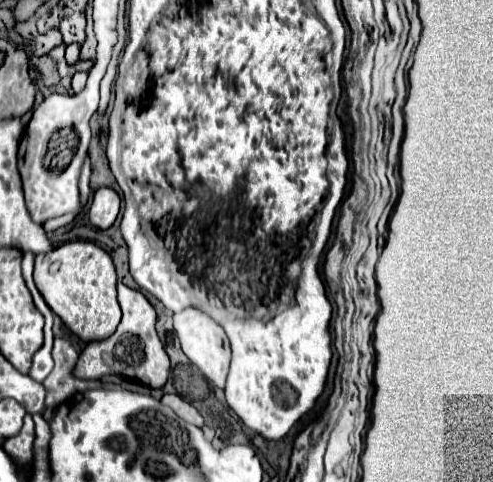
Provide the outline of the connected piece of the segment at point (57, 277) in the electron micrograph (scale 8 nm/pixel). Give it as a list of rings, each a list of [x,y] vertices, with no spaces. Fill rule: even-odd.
[[[75,240],[61,244],[49,254],[35,258],[35,284],[49,308],[67,324],[67,328],[85,342],[109,338],[121,322],[117,302],[117,274],[111,256],[93,242]],[[55,262],[59,268],[55,270]]]

